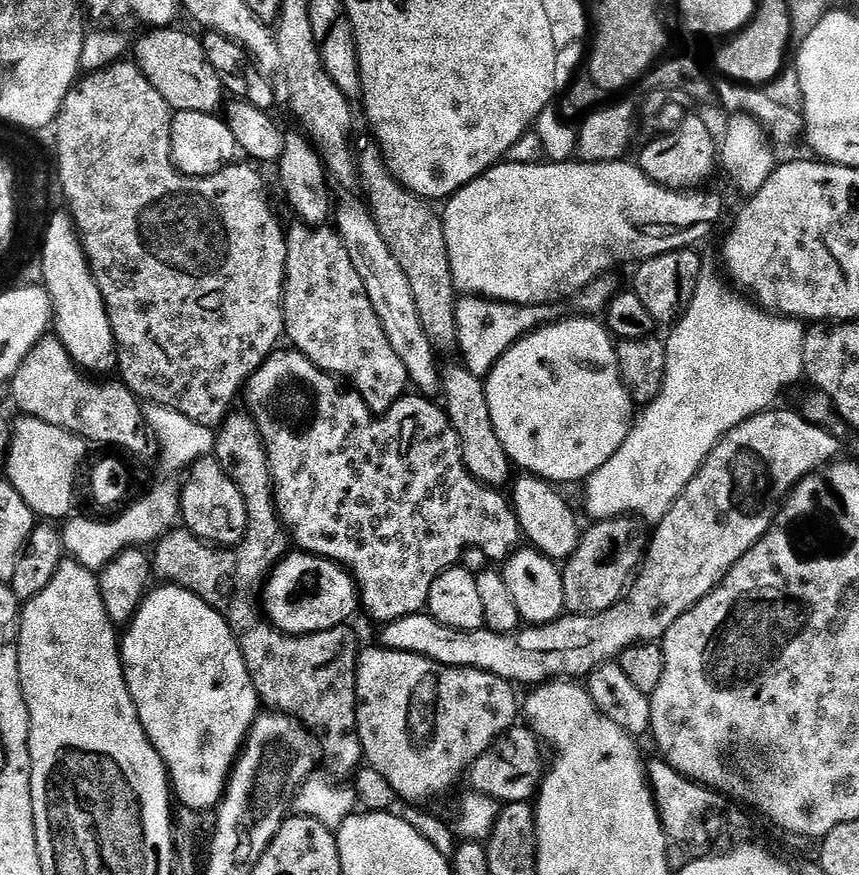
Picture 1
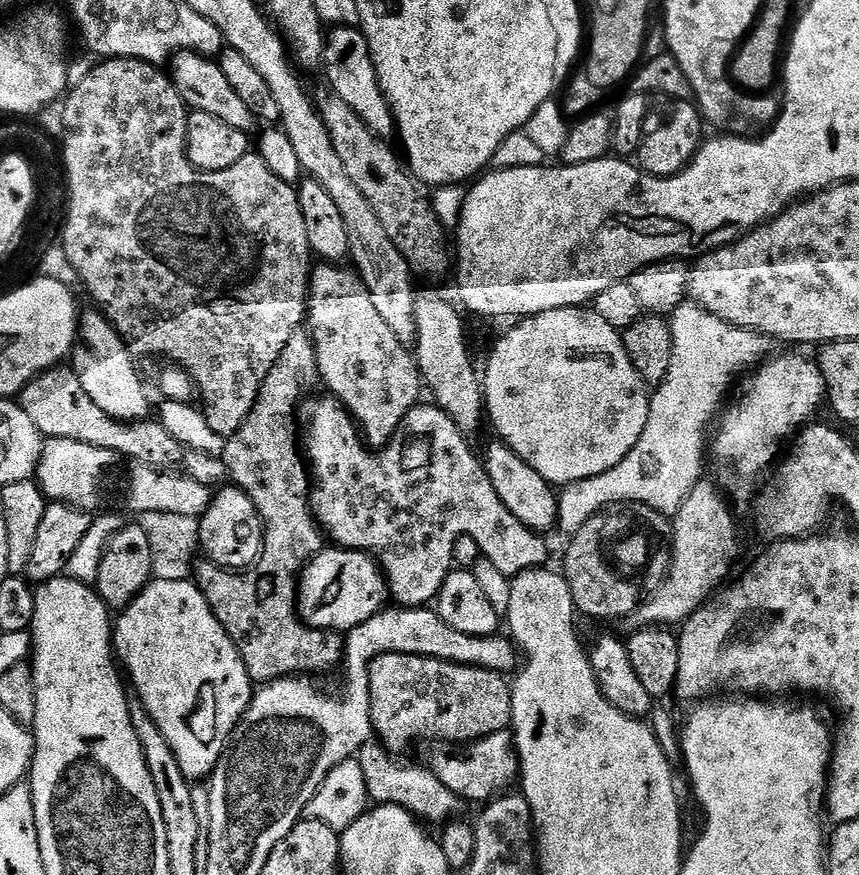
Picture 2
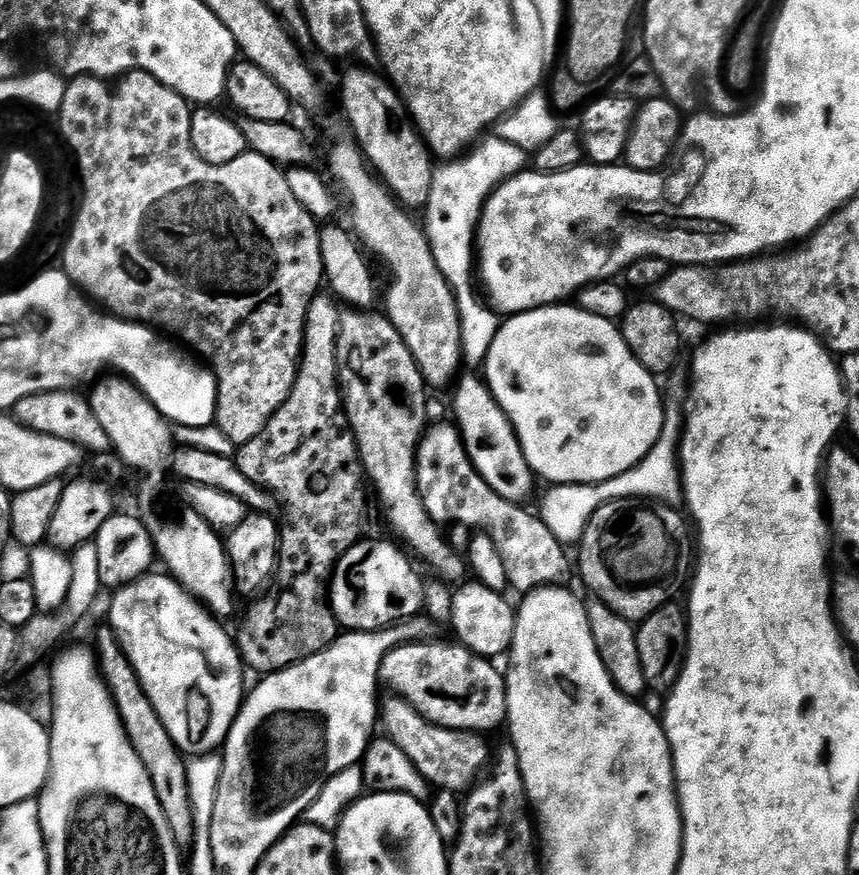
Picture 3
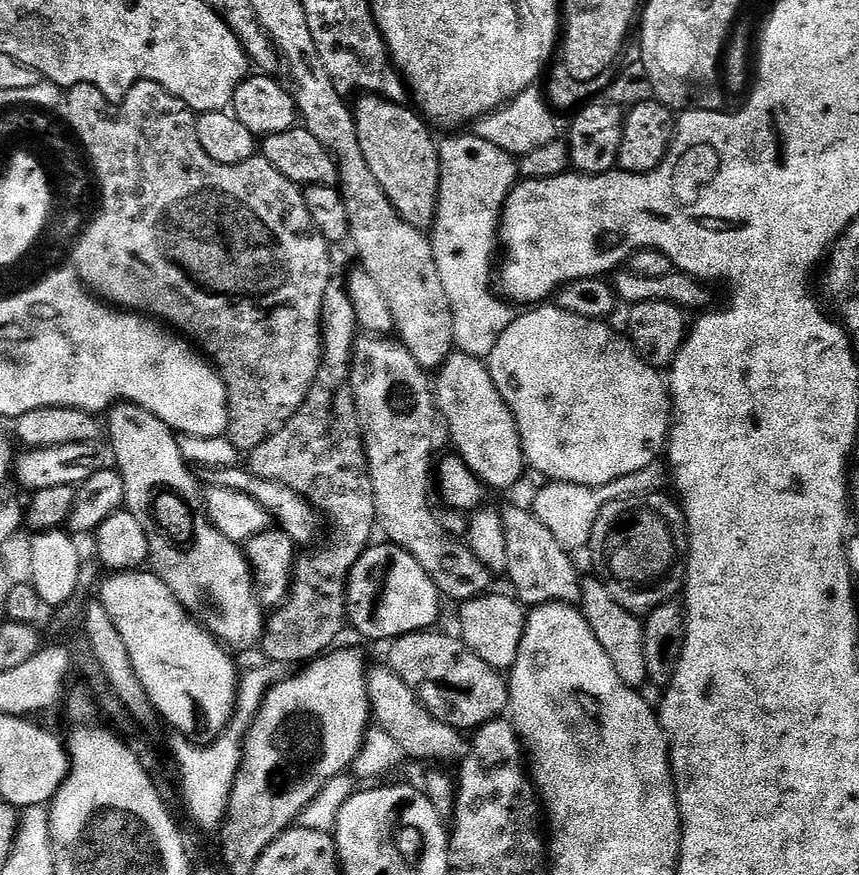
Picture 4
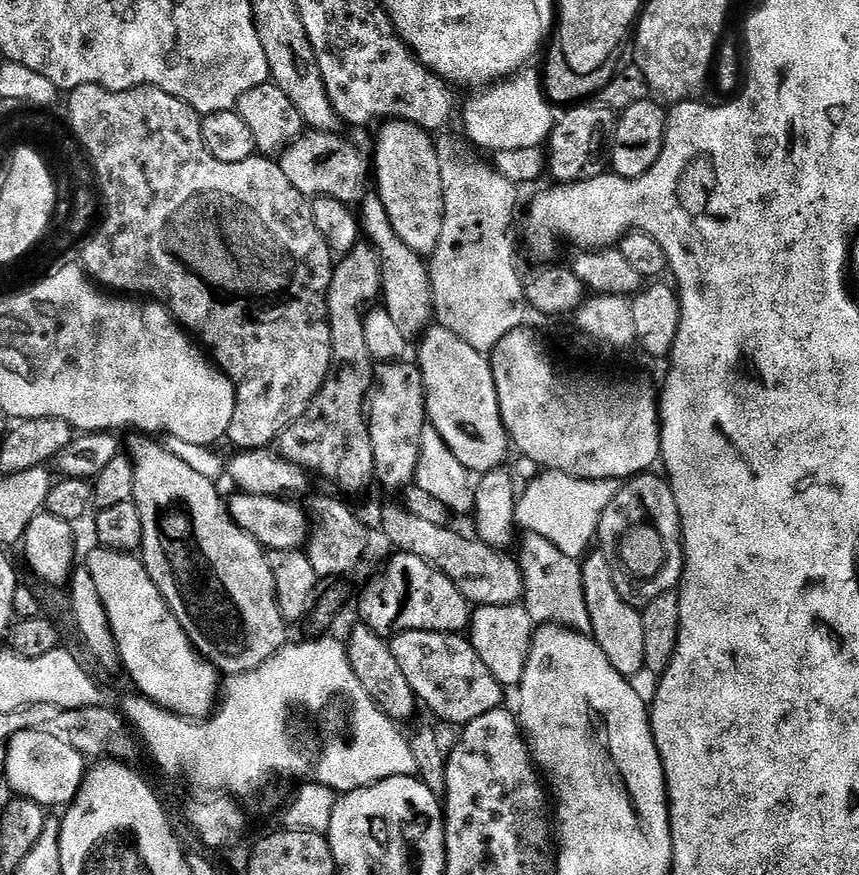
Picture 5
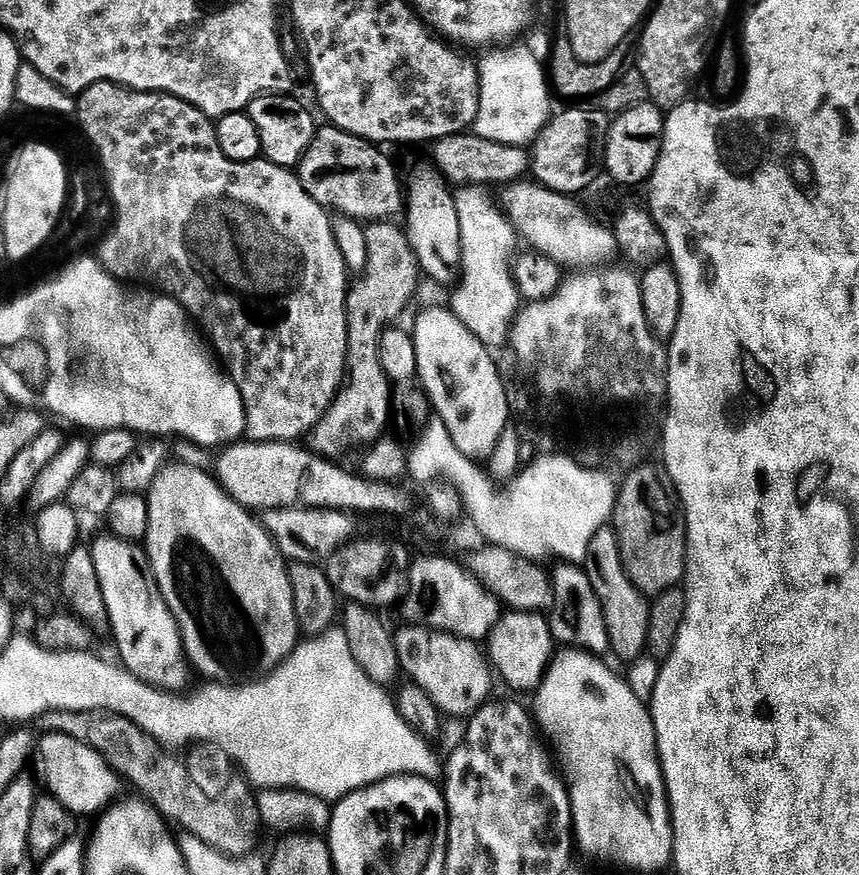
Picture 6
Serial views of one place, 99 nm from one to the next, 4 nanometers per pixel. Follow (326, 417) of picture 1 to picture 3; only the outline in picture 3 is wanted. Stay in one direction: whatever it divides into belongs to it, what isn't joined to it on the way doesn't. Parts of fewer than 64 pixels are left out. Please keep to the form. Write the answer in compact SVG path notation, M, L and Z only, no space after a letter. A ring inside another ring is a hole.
M455 423L436 424L432 429L429 427L427 431L421 435L419 443L416 446L416 489L420 494L422 506L433 523L439 526L465 524L468 528L475 530L477 533L484 533L489 536L491 542L494 542L494 546L497 547L498 554L501 555L503 565L506 566L506 578L508 579L509 585L511 585L513 589L516 587L517 590L520 591L520 594L527 594L531 592L533 588L556 586L563 581L560 579L568 572L568 556L564 553L567 552L565 545L561 544L558 538L554 538L554 534L550 534L550 530L544 525L544 522L540 519L539 515L532 513L531 516L526 510L527 507L502 499L502 497L500 497L500 495L484 481L482 474L478 474L478 470L472 465L472 460L468 456L467 450L464 449L464 439L460 437L460 429Z

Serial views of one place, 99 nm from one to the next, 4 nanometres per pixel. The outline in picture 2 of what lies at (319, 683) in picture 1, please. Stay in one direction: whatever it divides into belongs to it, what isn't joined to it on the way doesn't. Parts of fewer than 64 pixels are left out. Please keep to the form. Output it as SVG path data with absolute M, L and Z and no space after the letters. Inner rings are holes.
M297 330L294 334L290 334L290 342L286 342L278 362L272 367L270 374L266 374L266 382L262 382L260 393L246 422L235 434L224 441L223 459L228 462L240 460L238 487L254 502L264 523L264 549L260 555L260 561L255 568L243 574L220 568L211 562L203 562L204 564L198 566L196 564L194 568L196 587L200 589L200 593L212 608L212 613L240 651L248 677L260 686L271 684L274 680L312 674L308 672L328 672L336 663L344 660L345 637L339 632L311 628L300 619L300 614L296 610L297 570L304 569L319 552L324 551L326 537L323 528L316 521L315 514L312 513L310 469L302 455L301 445L298 443L297 429L296 432L292 429L292 420L294 424L302 401L311 397L317 391L315 388L319 389L321 384L312 334L307 330Z

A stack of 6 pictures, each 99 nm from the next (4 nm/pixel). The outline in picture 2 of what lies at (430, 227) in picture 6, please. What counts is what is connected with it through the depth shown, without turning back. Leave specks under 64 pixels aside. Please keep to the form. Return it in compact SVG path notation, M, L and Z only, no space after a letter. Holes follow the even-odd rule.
M352 26L333 27L324 41L323 72L325 78L328 79L325 80L327 87L352 107L354 114L358 114L358 118L362 118L362 122L370 126L375 136L388 138L390 134L393 135L392 111L378 86L372 55L368 50L368 43L363 32Z

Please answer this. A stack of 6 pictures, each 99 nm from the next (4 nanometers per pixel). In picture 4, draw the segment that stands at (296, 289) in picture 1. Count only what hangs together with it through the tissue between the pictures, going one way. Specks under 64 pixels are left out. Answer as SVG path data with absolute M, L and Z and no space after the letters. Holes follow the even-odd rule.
M360 334L356 337L356 345L352 351L352 365L350 366L350 383L352 383L352 397L356 400L356 413L360 419L360 432L364 436L364 449L368 455L368 473L372 479L372 489L374 490L374 510L376 511L376 522L379 531L384 531L391 543L397 544L402 550L406 550L419 564L422 570L426 570L426 574L430 574L430 578L436 584L436 589L440 592L441 597L448 596L455 602L463 602L472 600L475 596L485 595L489 591L488 588L494 580L493 573L475 557L474 553L468 548L467 543L461 542L446 532L439 524L434 510L428 506L428 455L432 452L432 412L434 416L434 384L430 379L429 373L425 369L418 366L418 362L414 362L414 354L410 354L410 350L406 350L404 345L396 338L385 338L383 335Z

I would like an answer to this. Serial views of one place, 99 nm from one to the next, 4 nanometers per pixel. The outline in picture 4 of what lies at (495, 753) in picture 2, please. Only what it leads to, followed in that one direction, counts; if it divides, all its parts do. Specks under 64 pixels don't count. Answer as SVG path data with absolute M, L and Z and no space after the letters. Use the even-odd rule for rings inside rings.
M381 666L381 668L369 667L366 672L368 681L368 707L375 723L400 747L405 757L413 756L416 760L433 760L433 765L455 765L463 757L466 751L466 740L463 740L461 729L451 728L443 724L438 717L432 715L420 700L416 692L398 678L393 668Z

